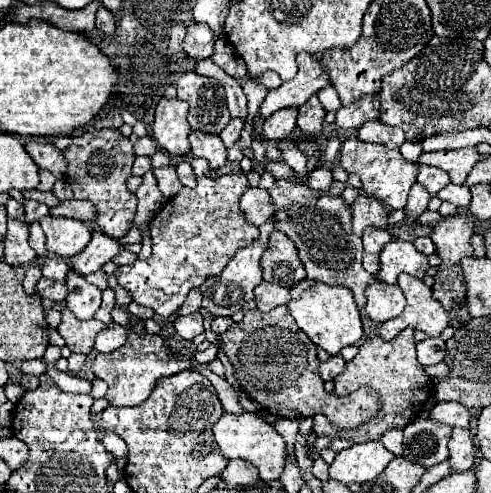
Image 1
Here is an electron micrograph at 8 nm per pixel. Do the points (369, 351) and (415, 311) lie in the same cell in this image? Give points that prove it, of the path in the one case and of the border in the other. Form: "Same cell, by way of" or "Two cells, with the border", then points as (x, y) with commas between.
Two cells, with the border (375, 333), (381, 339), (390, 341), (406, 328), (413, 328), (415, 331)

